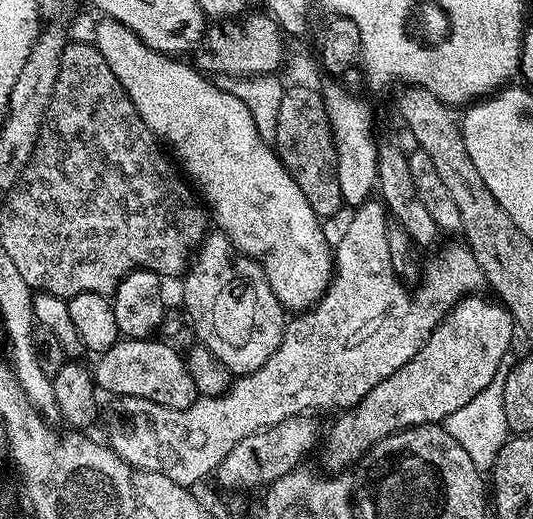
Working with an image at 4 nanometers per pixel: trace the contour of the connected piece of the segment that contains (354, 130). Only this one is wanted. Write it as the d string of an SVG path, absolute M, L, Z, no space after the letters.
M328 85L322 89L326 115L330 119L332 134L336 140L336 174L345 206L359 207L373 196L377 188L376 163L378 140L372 134L372 113L364 101L347 93L340 85Z

